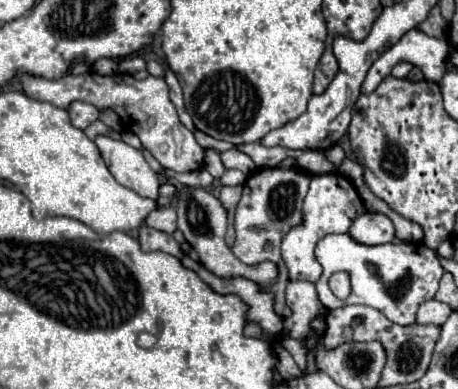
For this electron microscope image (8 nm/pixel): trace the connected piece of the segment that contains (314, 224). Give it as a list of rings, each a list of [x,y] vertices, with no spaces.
[[[336,173],[330,175],[314,175],[310,183],[310,191],[304,199],[304,209],[302,209],[302,223],[292,227],[282,241],[282,259],[288,267],[290,281],[318,281],[322,275],[322,267],[314,257],[314,247],[316,243],[328,235],[328,233],[346,233],[354,219],[362,215],[366,209],[362,205],[360,195],[356,193],[354,185],[350,179],[340,177]]]

